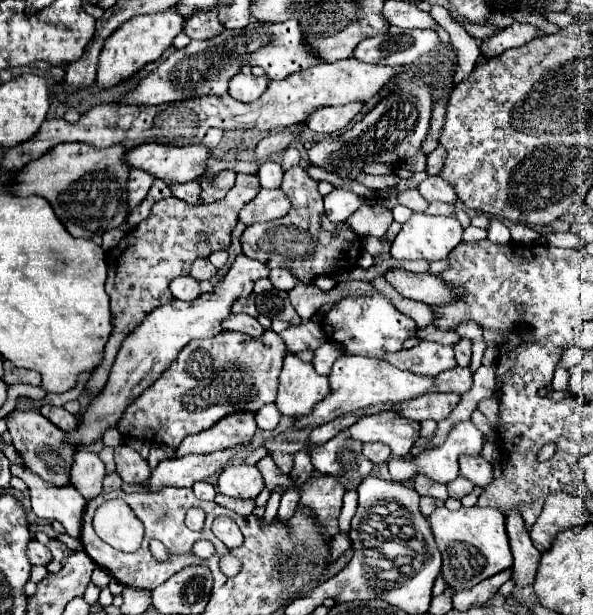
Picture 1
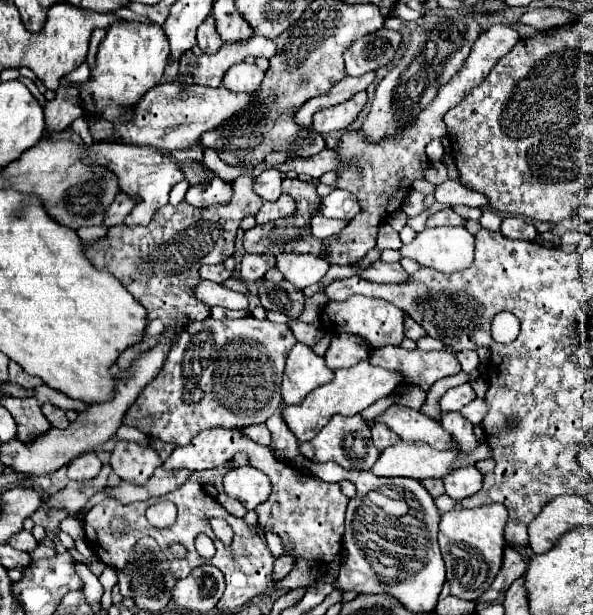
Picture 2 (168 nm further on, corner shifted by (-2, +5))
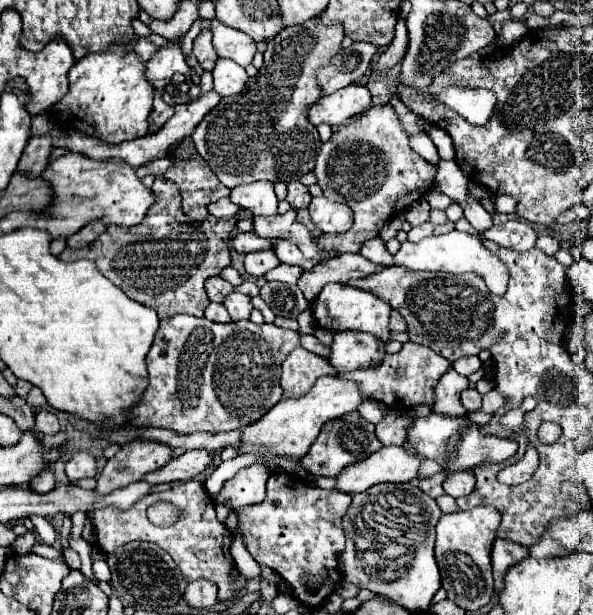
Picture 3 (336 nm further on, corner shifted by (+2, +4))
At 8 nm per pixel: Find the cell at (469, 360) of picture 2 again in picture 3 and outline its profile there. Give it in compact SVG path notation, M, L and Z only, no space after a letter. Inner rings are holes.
M464 356L464 358L456 360L452 366L454 366L454 370L456 370L458 374L468 376L468 374L472 374L472 372L480 370L482 362L480 362L480 358L478 358L478 356Z

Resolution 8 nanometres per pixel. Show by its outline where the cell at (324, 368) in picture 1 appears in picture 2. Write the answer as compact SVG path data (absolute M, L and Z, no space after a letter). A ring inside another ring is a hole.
M336 335L330 341L330 347L324 355L326 365L336 371L342 367L352 367L358 361L370 357L370 347L362 341L362 337L356 335Z

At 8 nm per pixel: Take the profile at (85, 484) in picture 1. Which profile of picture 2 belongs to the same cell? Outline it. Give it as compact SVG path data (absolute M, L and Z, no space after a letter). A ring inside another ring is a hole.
M84 453L80 457L76 457L70 465L68 465L68 477L72 481L88 481L94 479L100 473L102 461L96 457L96 453Z

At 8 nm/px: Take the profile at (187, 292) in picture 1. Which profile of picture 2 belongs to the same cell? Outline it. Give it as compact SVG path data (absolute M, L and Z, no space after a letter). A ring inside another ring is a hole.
M202 279L198 285L194 285L192 293L198 301L202 301L208 307L220 305L220 307L226 307L226 309L248 309L248 299L246 299L244 293L224 289L222 285L212 283L212 281Z

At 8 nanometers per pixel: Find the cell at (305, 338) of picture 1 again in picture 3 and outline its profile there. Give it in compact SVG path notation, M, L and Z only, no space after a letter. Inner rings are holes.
M300 334L300 344L302 344L308 352L312 352L312 354L318 354L318 356L324 356L324 358L328 358L328 354L330 354L330 346L320 344L316 336Z

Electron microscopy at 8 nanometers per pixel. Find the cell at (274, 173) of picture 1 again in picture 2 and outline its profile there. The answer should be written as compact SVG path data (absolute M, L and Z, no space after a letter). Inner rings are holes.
M274 167L266 169L262 175L258 175L256 183L254 183L254 191L266 199L266 201L274 201L280 197L282 189L280 189L280 183L282 183L282 173Z

